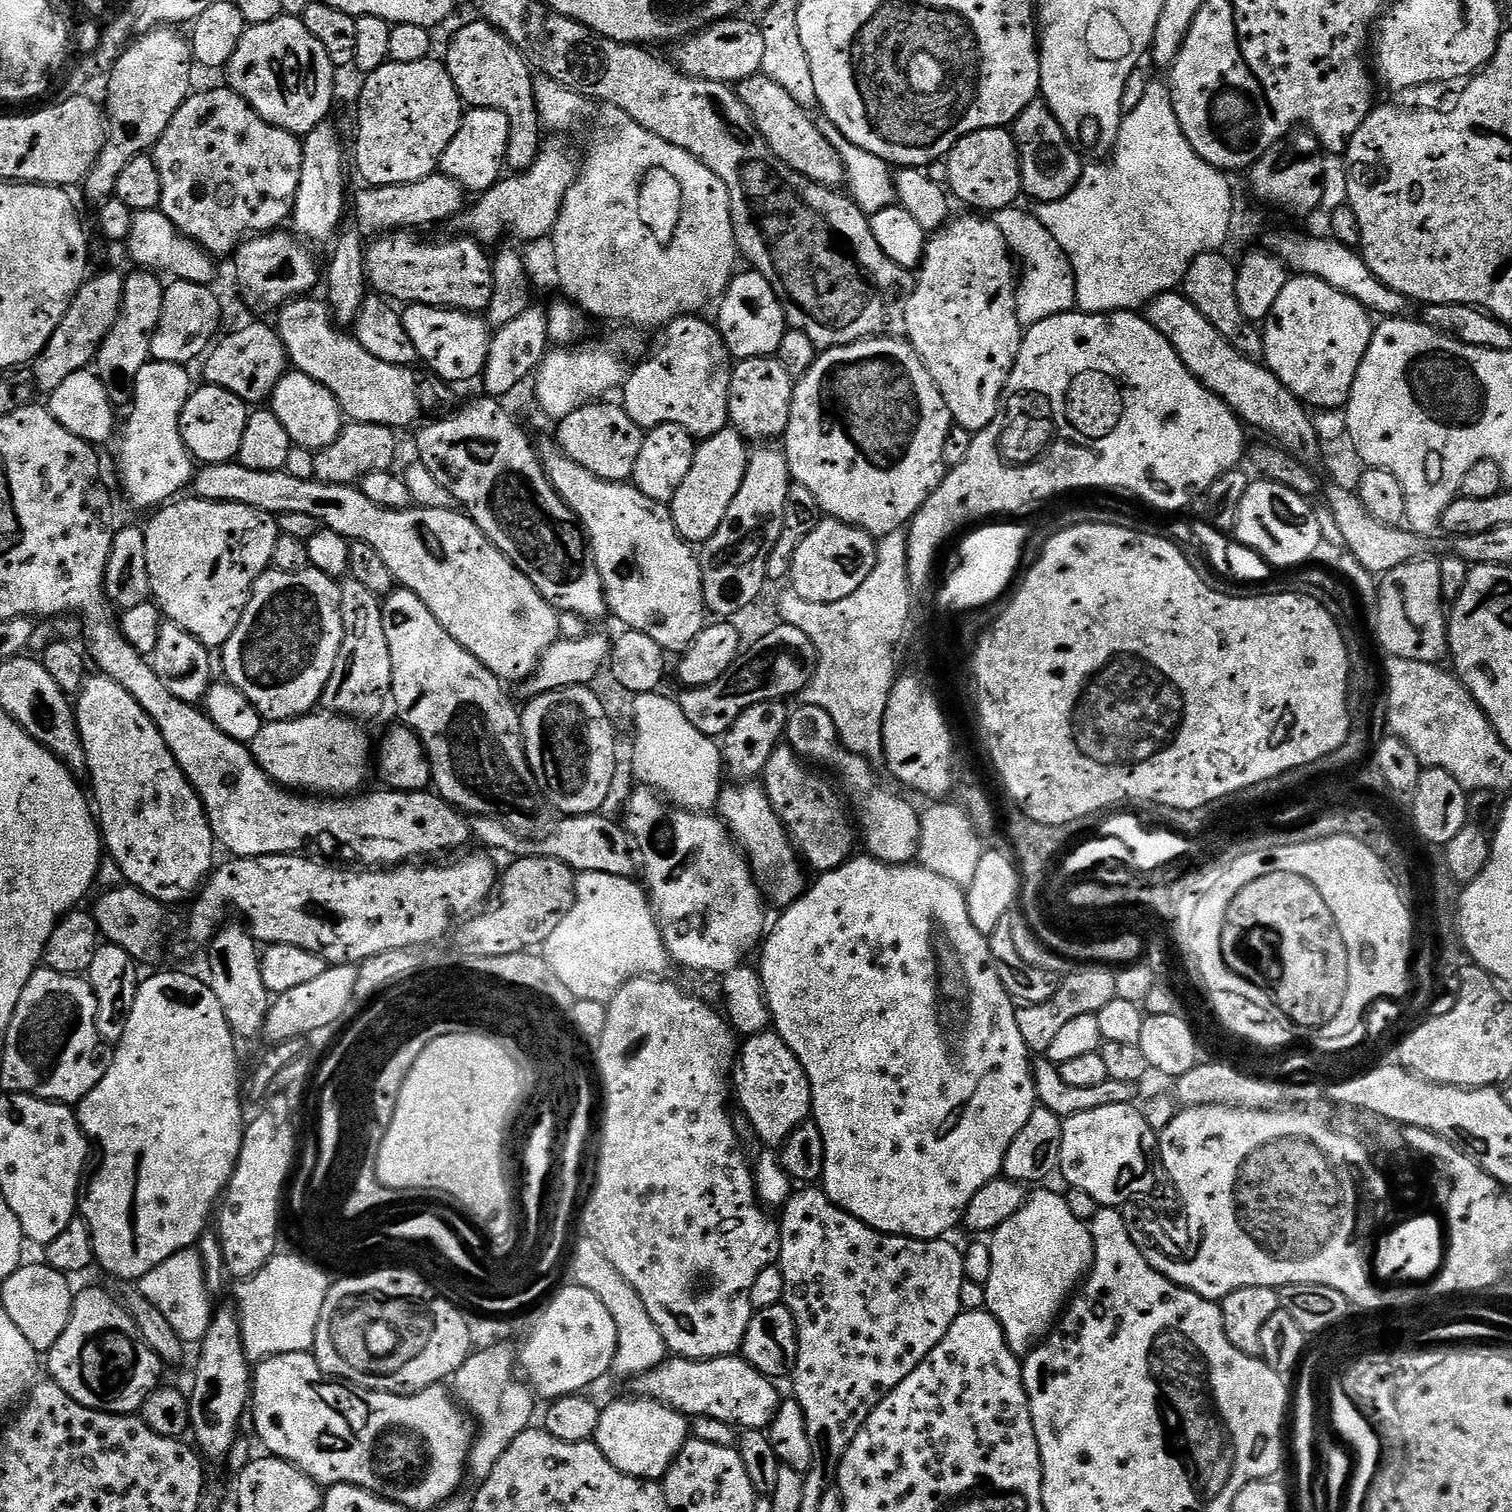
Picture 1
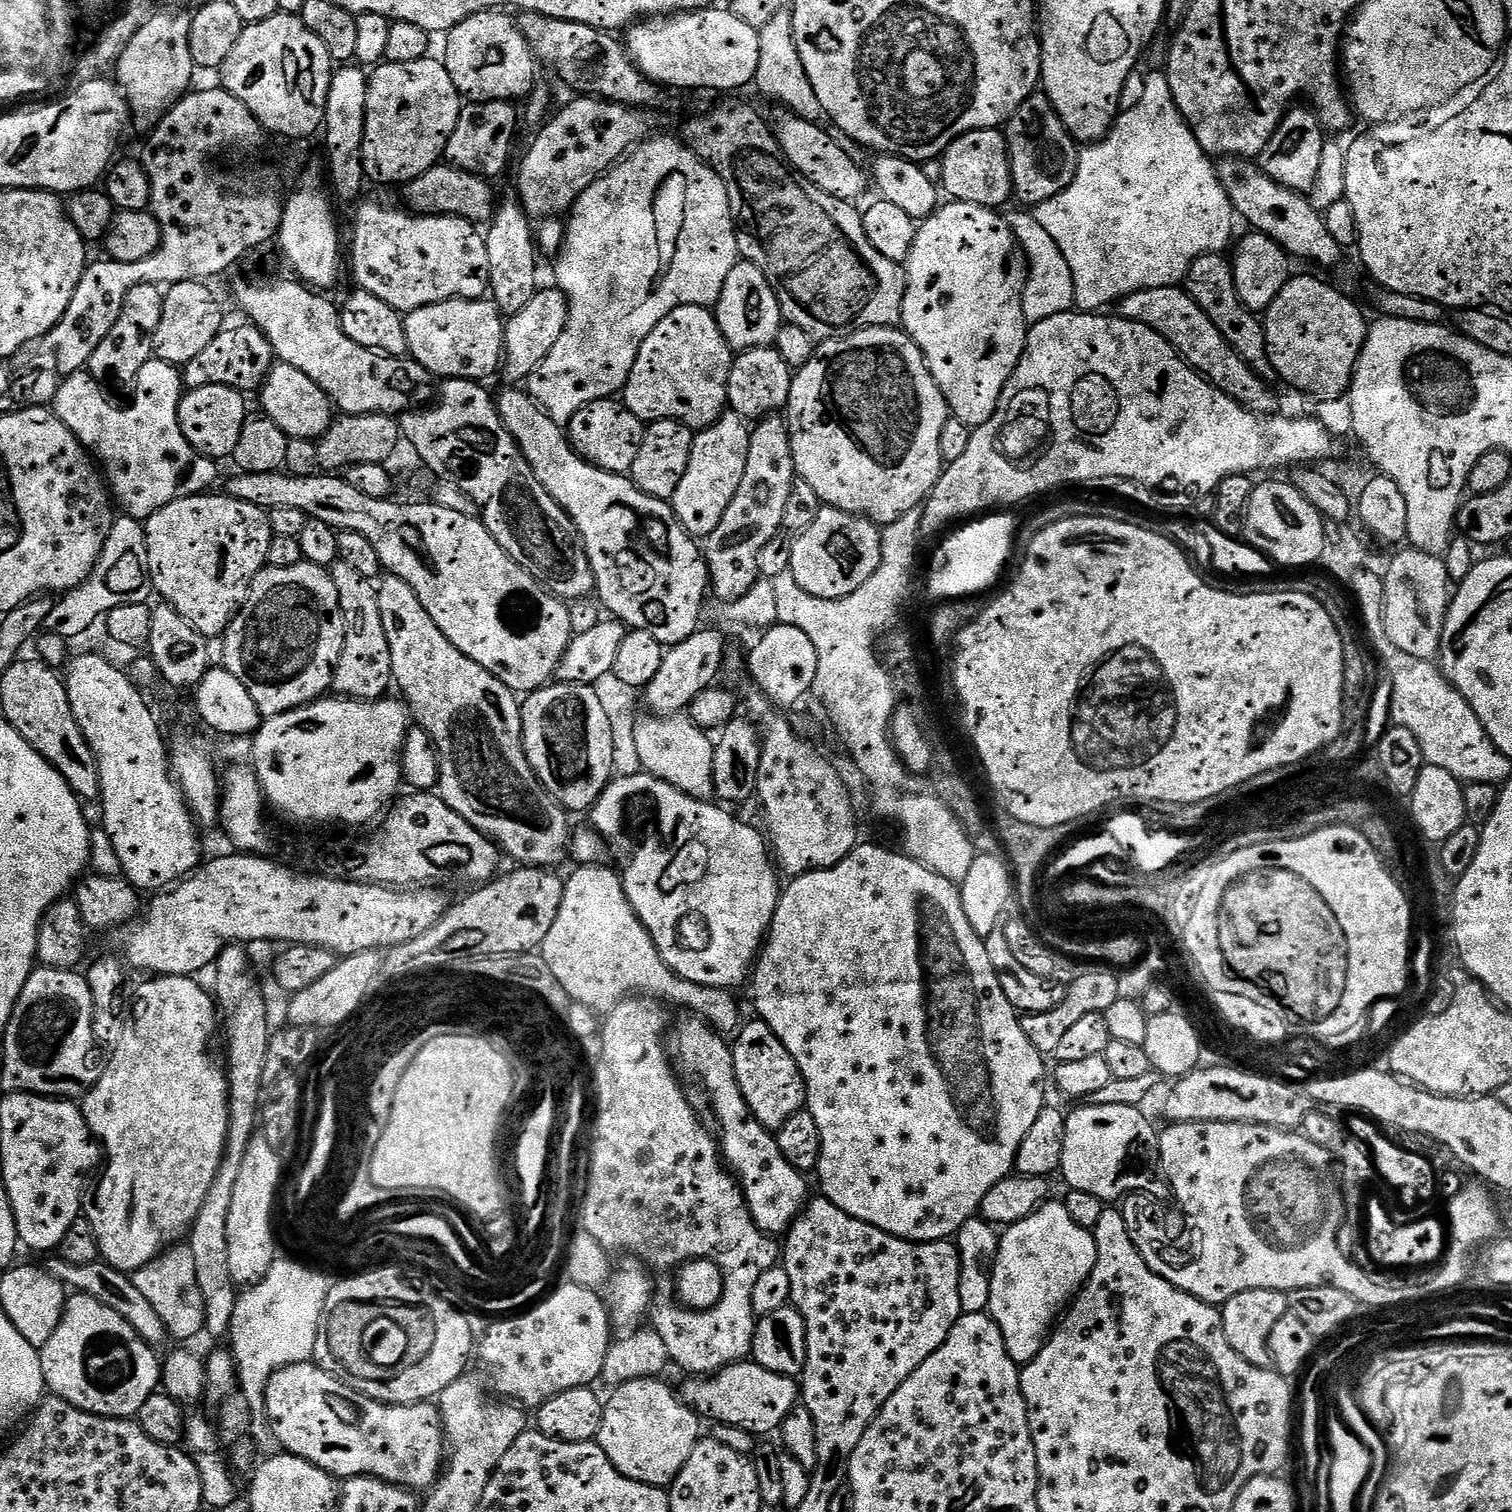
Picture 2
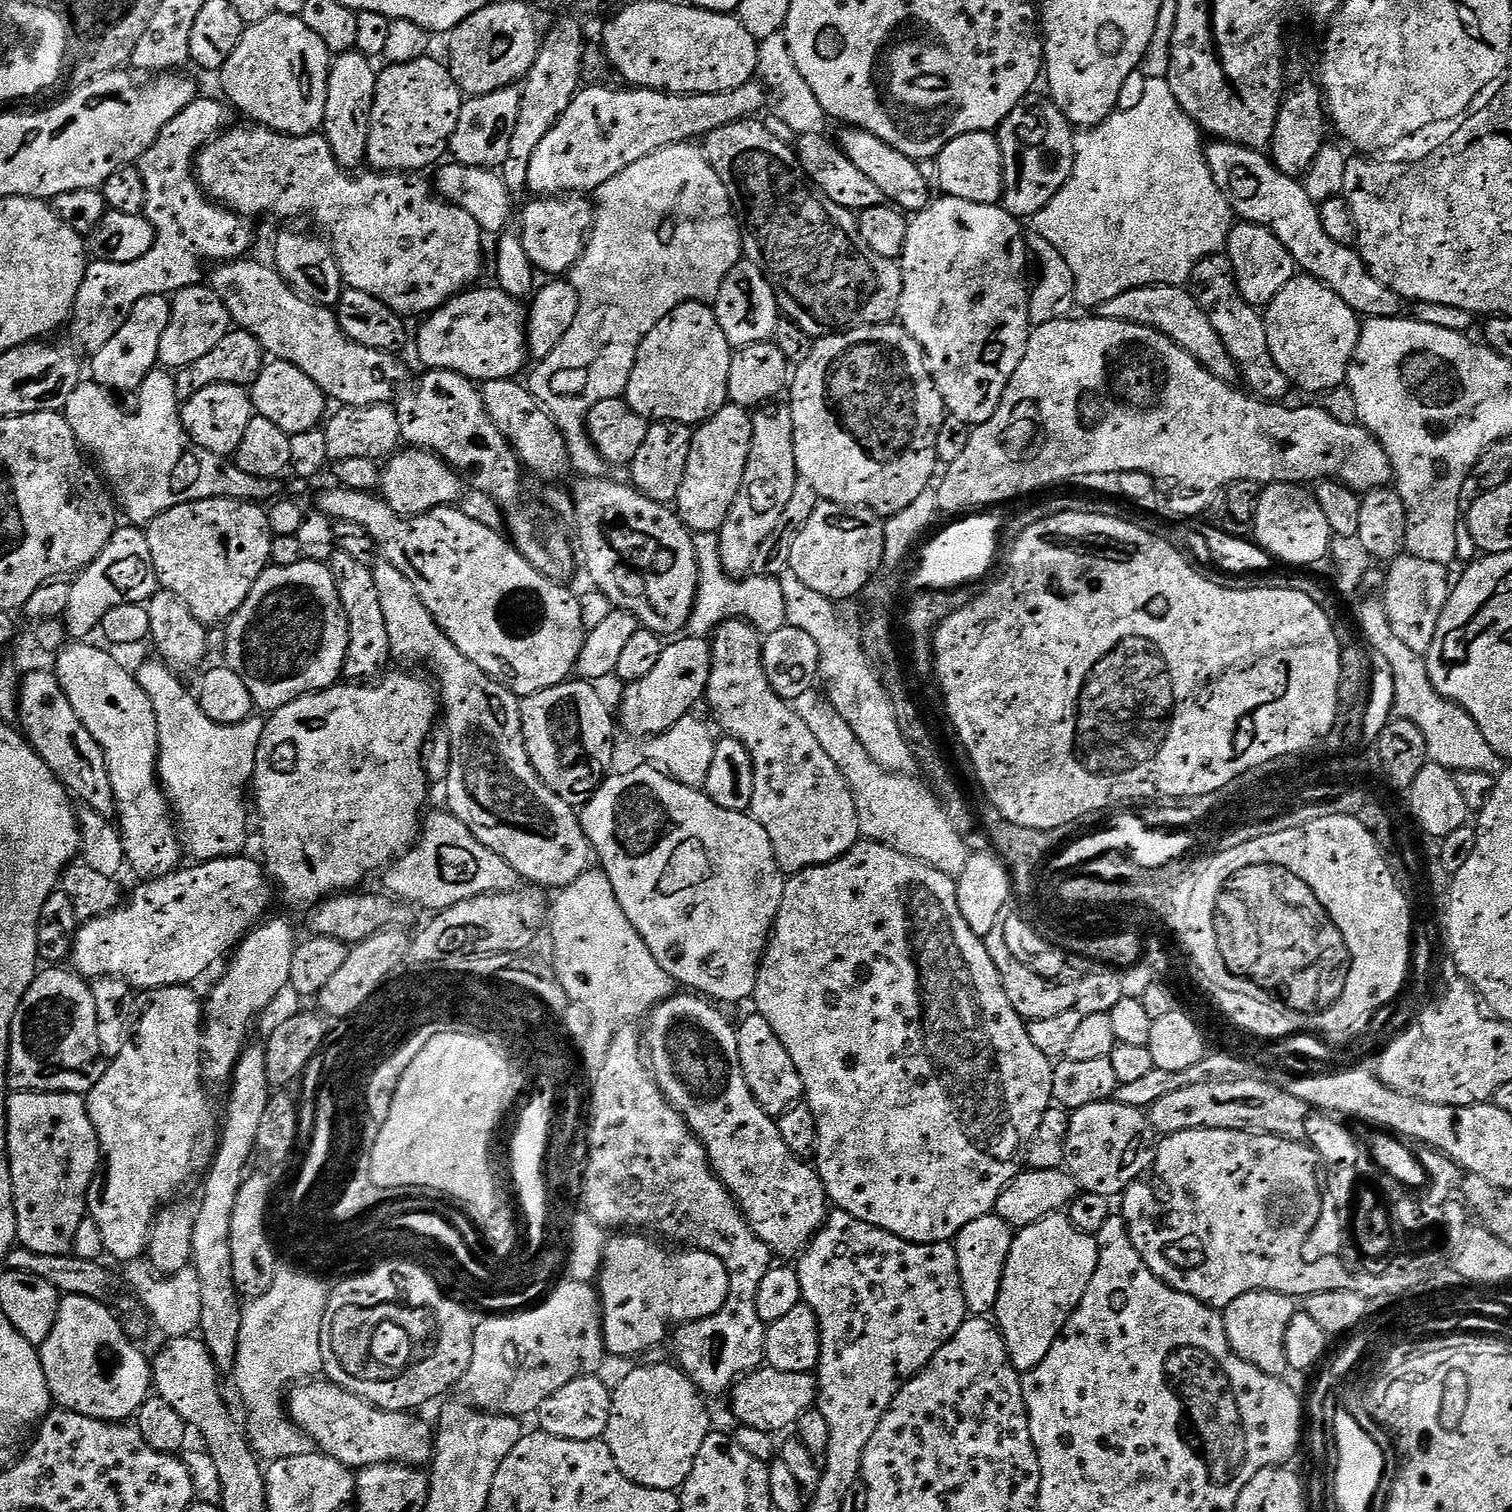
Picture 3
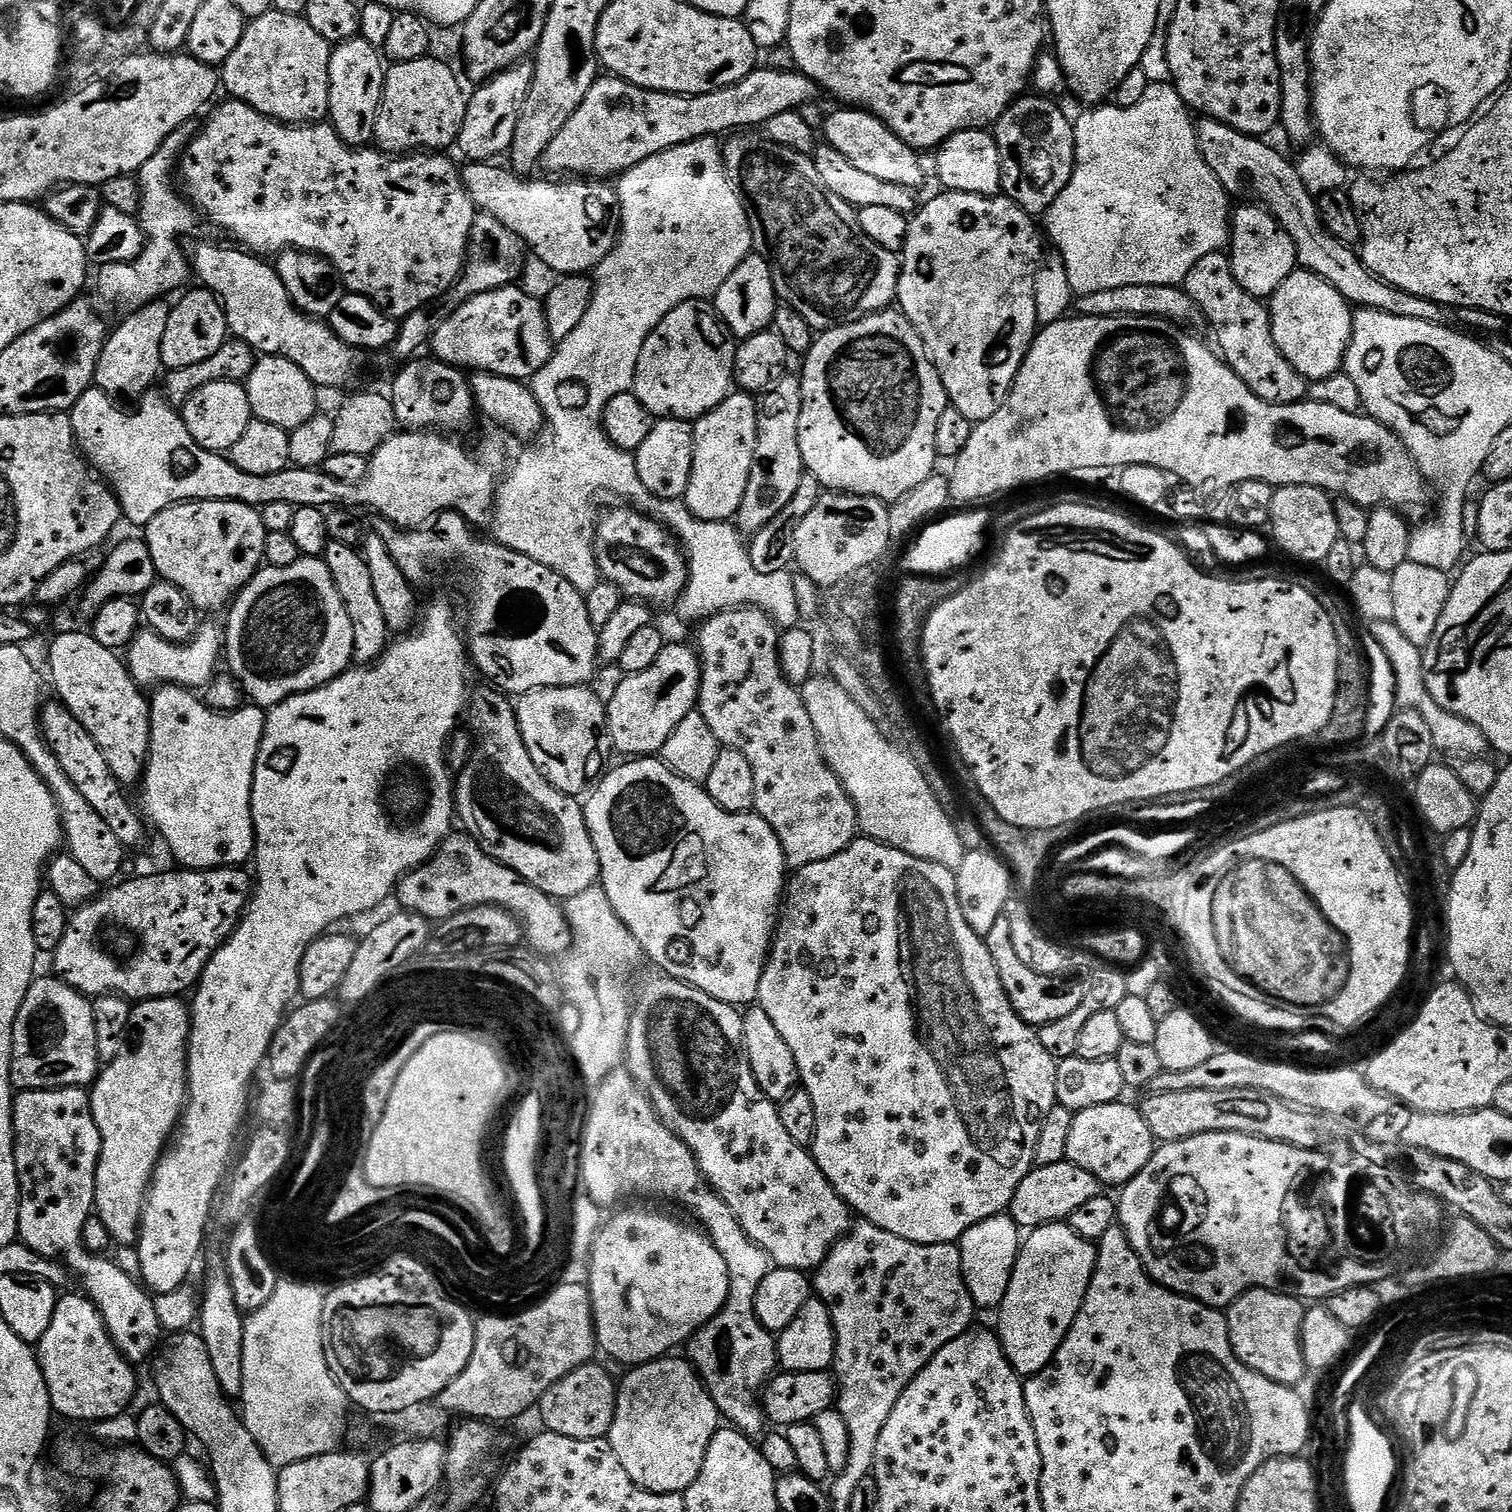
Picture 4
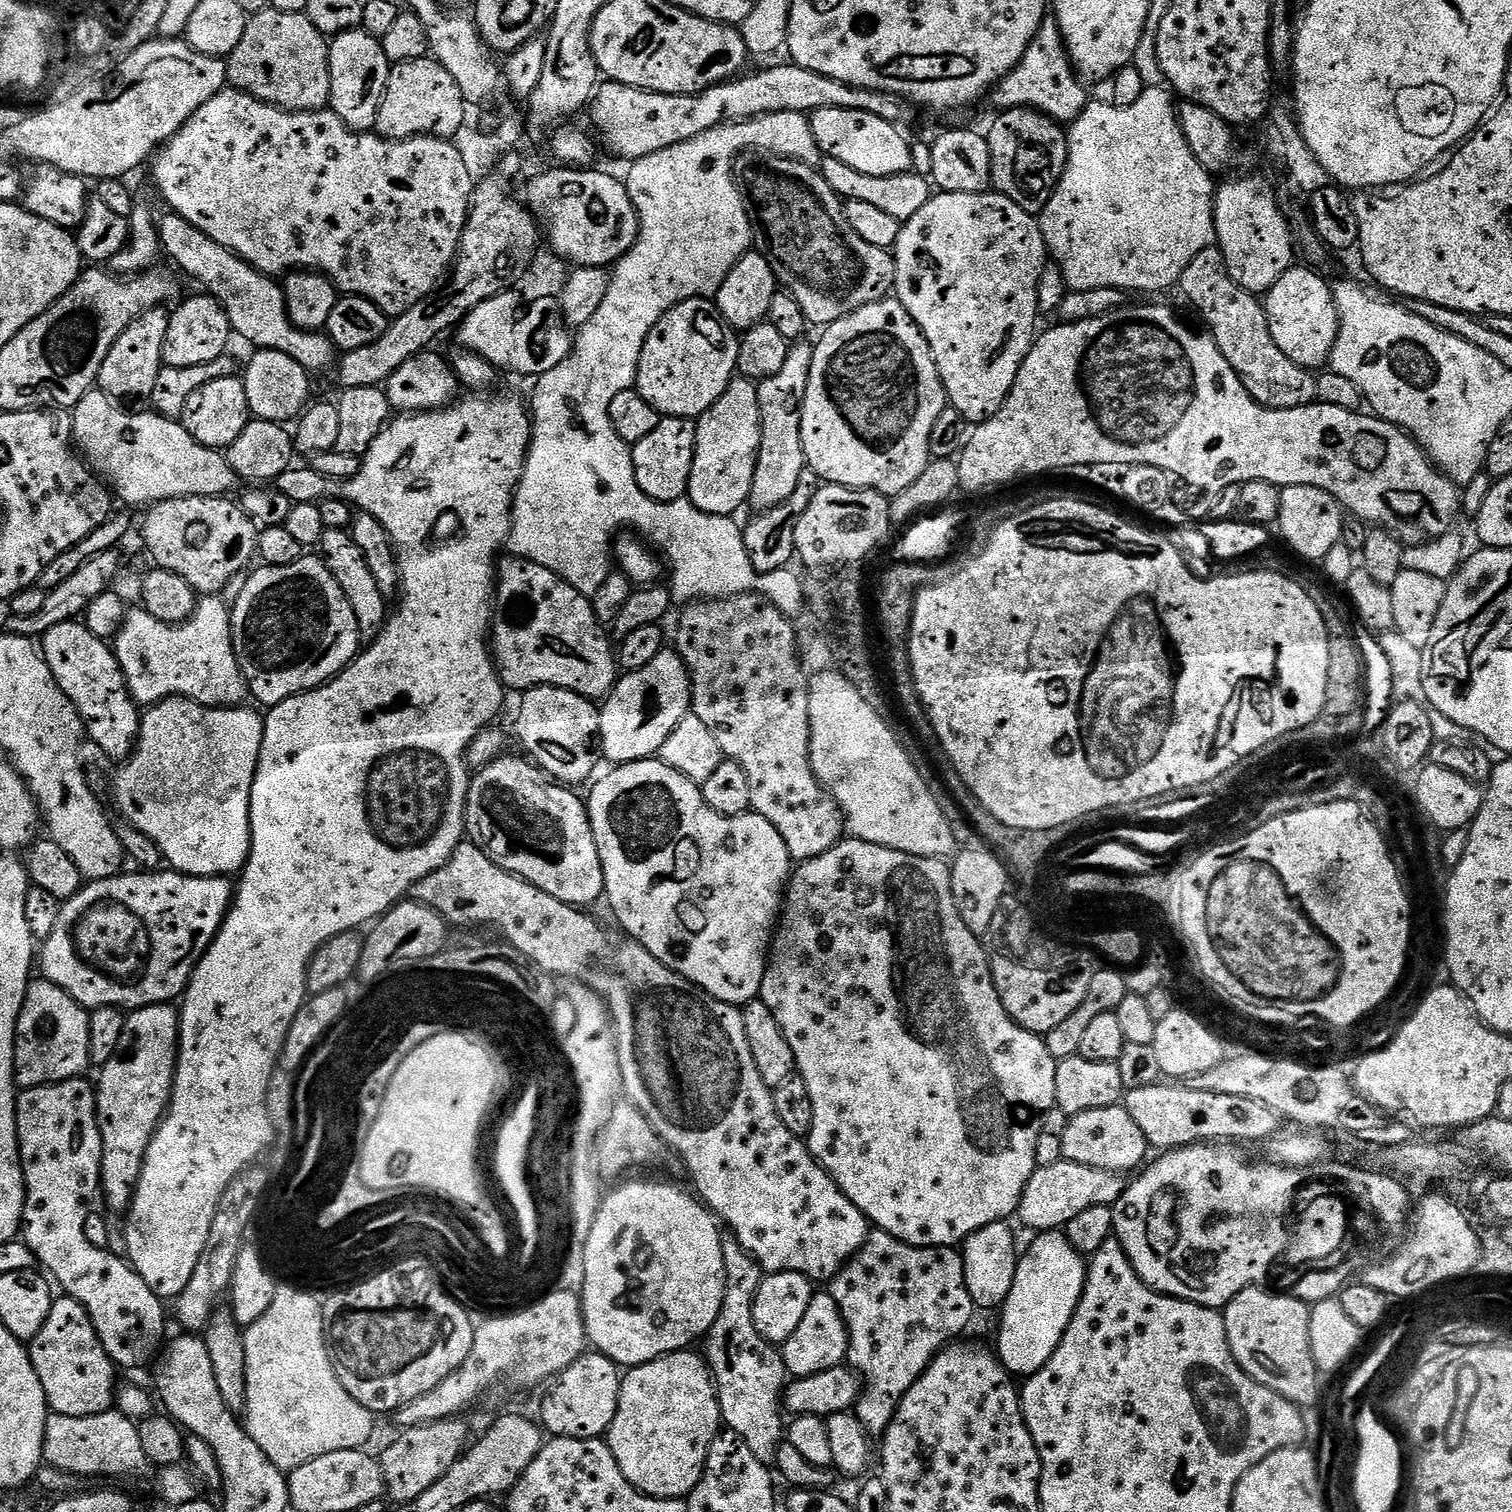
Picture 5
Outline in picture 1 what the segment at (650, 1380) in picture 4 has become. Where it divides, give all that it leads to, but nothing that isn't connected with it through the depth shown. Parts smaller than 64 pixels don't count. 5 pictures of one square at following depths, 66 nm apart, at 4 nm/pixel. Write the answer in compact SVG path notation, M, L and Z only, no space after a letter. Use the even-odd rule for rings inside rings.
M631 1398L604 1404L594 1443L621 1474L643 1480L663 1481L676 1455L690 1438L690 1420L657 1400Z

